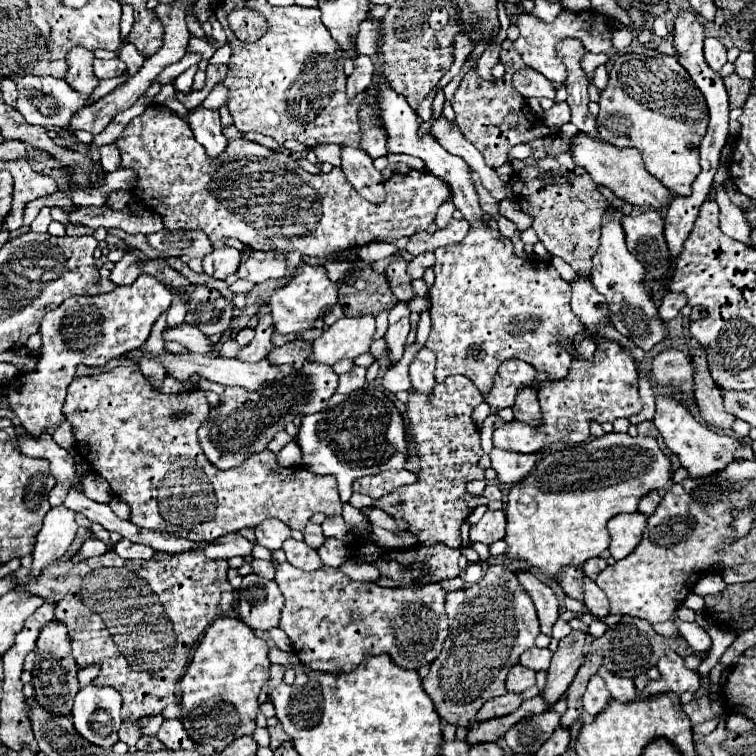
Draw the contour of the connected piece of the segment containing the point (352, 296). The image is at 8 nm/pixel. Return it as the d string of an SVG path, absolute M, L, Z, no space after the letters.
M358 259L354 277L354 283L338 285L338 299L346 317L360 317L360 313L378 315L396 305L396 297L392 295L388 281L384 275L374 273L370 263Z

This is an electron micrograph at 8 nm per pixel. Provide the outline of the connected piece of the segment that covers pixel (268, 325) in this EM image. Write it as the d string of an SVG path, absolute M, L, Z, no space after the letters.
M262 315L258 319L258 325L254 327L254 331L256 331L254 341L248 347L244 347L240 351L240 355L238 355L240 361L246 361L246 363L262 361L274 349L274 345L272 345L272 333L274 333L274 329L272 329L272 315Z

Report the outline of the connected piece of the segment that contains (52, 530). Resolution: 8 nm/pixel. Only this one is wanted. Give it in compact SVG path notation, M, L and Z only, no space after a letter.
M58 505L58 507L52 507L50 513L44 517L44 527L36 537L36 549L32 555L34 575L38 575L42 567L46 567L48 563L62 559L68 553L78 533L74 515L76 513L70 511L66 505Z

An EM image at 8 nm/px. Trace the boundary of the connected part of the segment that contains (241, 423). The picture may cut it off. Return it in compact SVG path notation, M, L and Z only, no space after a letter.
M294 341L276 347L268 355L268 361L296 367L298 373L294 377L290 375L254 393L248 393L242 387L226 387L226 391L220 395L220 405L210 411L210 419L202 423L198 431L204 455L210 459L212 465L216 465L218 469L230 469L242 465L252 453L264 451L272 441L272 437L278 431L282 431L286 423L294 421L294 417L318 413L326 407L328 399L334 395L338 387L338 375L332 371L332 367L312 363L308 361L308 357L310 357L308 341Z

